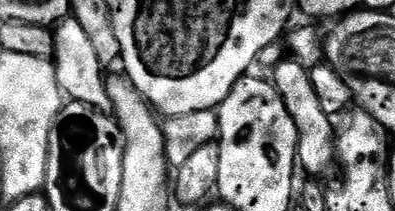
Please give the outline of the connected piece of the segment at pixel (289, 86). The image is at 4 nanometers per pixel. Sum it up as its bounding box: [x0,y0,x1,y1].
[271,58,338,178]

